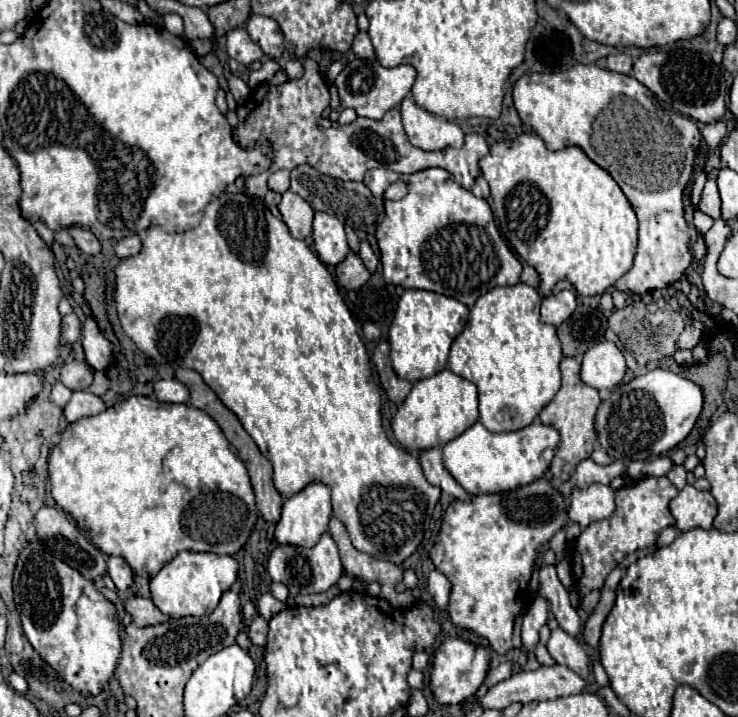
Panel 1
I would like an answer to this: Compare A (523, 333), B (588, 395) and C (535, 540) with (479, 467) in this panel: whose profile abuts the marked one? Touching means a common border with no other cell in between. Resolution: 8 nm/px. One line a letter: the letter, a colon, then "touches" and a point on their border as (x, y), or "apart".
A: touches (504, 431)
B: touches (559, 440)
C: touches (510, 490)

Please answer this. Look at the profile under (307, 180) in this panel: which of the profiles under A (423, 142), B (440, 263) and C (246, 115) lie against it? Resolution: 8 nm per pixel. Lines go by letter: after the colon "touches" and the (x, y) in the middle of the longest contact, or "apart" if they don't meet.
A: apart
B: touches (384, 215)
C: touches (326, 174)

